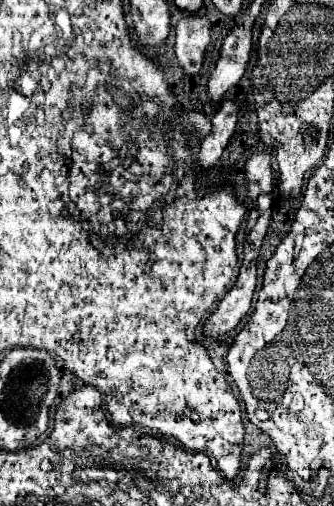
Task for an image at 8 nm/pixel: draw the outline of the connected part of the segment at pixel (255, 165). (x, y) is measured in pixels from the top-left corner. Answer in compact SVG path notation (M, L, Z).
M256 154L244 166L246 186L250 188L250 198L256 202L260 194L274 192L272 182L272 168L270 168L270 154Z

